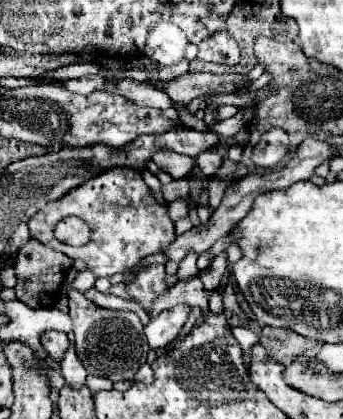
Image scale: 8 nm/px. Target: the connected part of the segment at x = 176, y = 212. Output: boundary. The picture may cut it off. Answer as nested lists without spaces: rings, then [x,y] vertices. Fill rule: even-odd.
[[[184,198],[184,200],[176,200],[176,202],[172,202],[172,204],[168,204],[168,216],[170,216],[170,220],[178,220],[178,218],[182,218],[182,216],[186,216],[188,214],[188,198]]]

